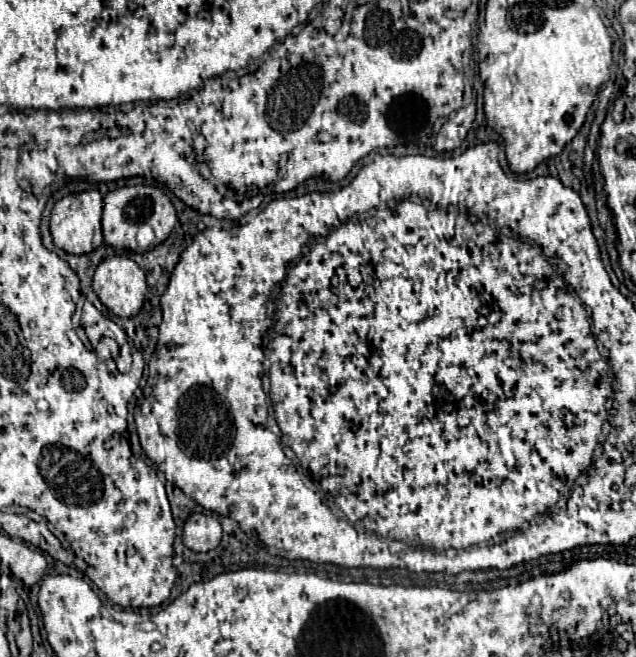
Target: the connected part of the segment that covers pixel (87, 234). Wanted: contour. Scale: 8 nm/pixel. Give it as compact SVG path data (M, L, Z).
M85 190L57 200L51 212L51 236L55 246L69 254L89 254L95 248L99 248L103 244L101 212L103 212L103 196L99 190Z

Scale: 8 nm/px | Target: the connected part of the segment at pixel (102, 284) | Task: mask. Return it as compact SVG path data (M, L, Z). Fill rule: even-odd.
M107 256L95 268L93 290L113 314L121 318L135 316L147 290L145 272L127 256Z

